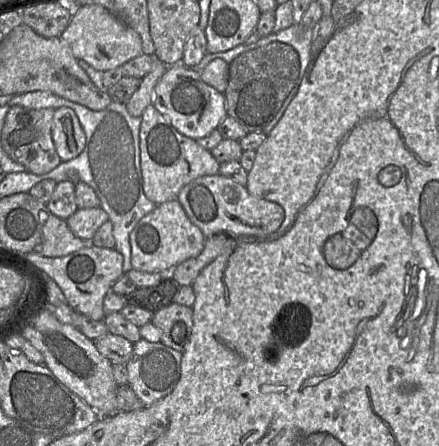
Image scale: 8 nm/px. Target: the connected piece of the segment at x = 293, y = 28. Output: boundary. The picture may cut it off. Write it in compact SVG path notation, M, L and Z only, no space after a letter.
M294 23L290 27L283 29L279 32L272 32L271 34L267 35L265 37L260 37L256 43L257 43L257 47L267 45L267 44L274 42L274 41L285 43L285 44L288 44L289 46L291 46L297 52L297 54L300 58L300 62L301 62L300 82L301 82L303 75L306 71L306 68L309 64L309 61L311 59L312 33L313 33L313 28L305 27L305 26L303 26L302 23L299 23L299 24Z

